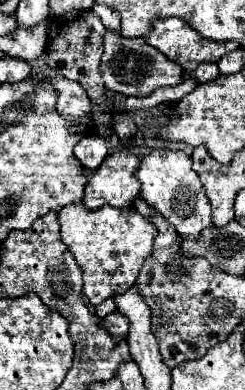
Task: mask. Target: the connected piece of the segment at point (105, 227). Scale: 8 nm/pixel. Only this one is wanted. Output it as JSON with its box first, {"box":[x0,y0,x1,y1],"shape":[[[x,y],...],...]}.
{"box":[58,203,155,303],"shape":[[[83,203],[67,205],[58,213],[63,243],[75,255],[77,263],[83,269],[83,293],[89,303],[103,303],[113,295],[121,295],[133,287],[143,261],[151,255],[155,225],[147,221],[141,213],[135,213],[135,207],[111,207],[103,205],[97,211],[87,211]]]}

